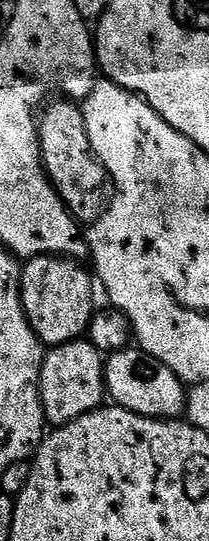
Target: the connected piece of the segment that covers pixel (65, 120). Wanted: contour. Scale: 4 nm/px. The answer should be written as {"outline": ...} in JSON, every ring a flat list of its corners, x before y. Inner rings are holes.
{"outline":[[66,98,56,101,56,104,48,103,37,120,39,154,43,157,43,169,47,171,51,185,55,187,71,215,80,225,90,226,106,212,113,195,113,184,89,142,82,107]]}

